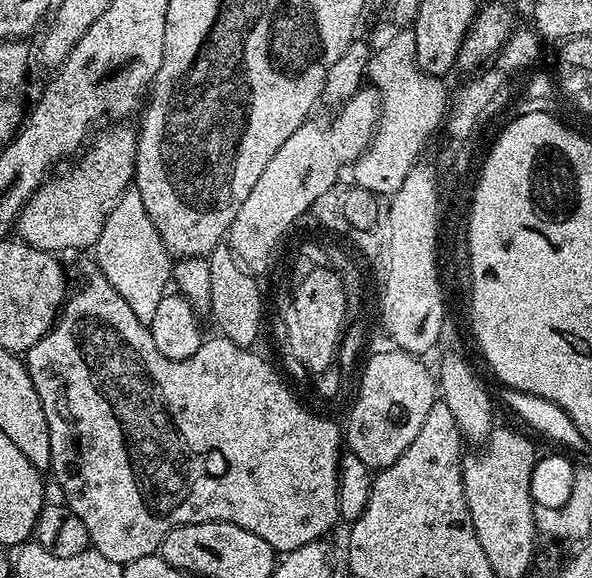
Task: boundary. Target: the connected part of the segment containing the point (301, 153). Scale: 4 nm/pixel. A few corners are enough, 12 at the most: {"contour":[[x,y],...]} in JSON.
{"contour":[[379,92],[312,117],[273,153],[233,217],[256,276],[279,238],[370,145]]}

